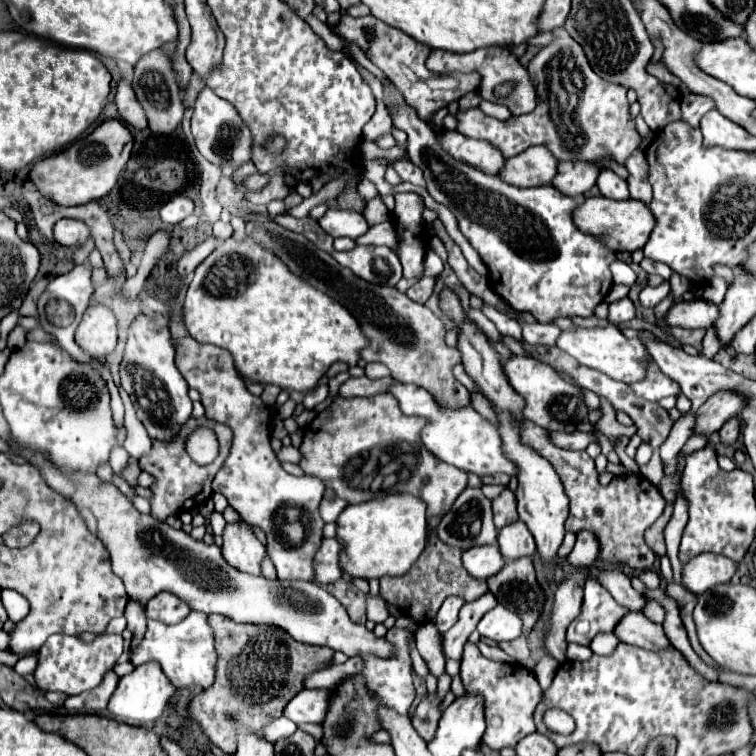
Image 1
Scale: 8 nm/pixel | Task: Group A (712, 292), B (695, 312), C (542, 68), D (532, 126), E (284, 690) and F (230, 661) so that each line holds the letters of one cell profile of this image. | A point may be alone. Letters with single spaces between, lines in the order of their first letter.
A
B
C D
E F

